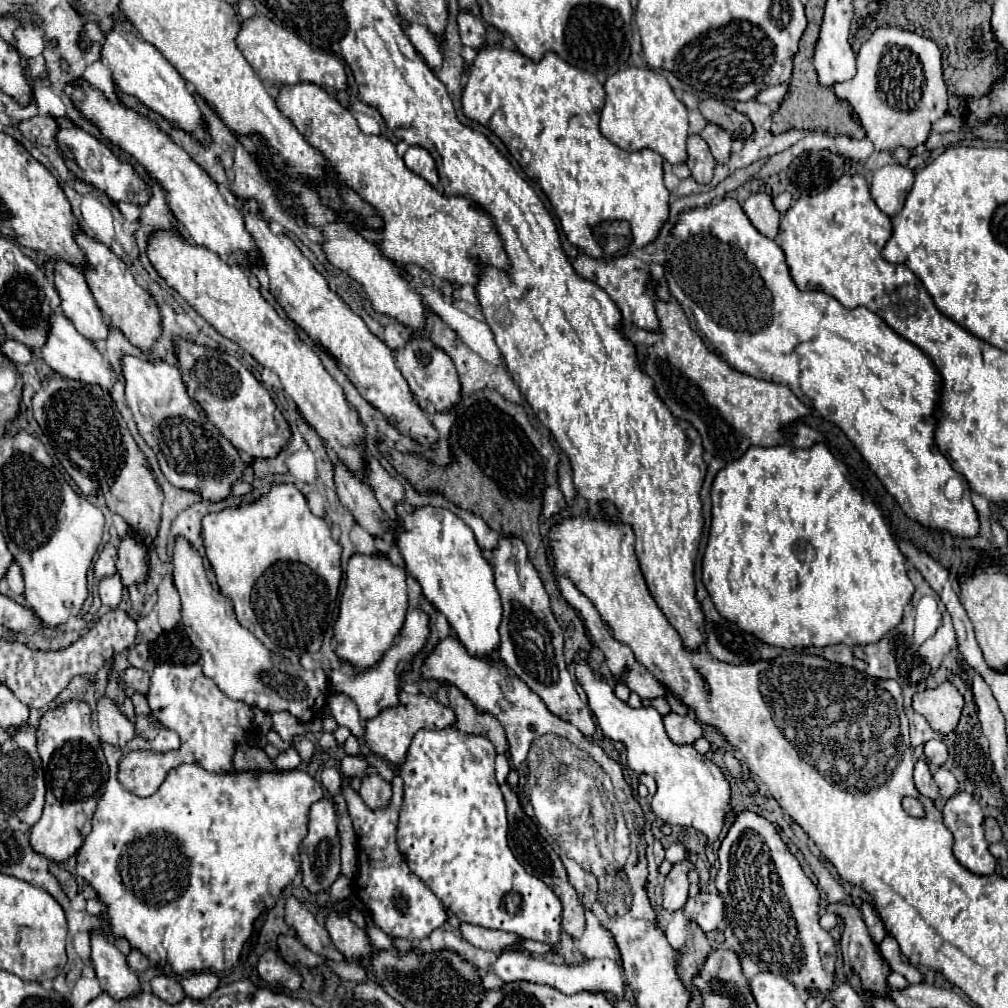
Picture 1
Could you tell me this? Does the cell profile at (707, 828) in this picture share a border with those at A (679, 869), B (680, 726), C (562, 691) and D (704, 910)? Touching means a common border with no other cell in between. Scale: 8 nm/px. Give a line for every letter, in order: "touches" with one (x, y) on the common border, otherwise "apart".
A: apart
B: touches (669, 736)
C: touches (592, 714)
D: apart

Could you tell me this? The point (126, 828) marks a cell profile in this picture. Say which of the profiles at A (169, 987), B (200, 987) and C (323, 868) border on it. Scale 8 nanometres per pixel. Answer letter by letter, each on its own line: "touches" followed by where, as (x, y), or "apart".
A: touches (173, 974)
B: touches (199, 971)
C: touches (306, 830)

